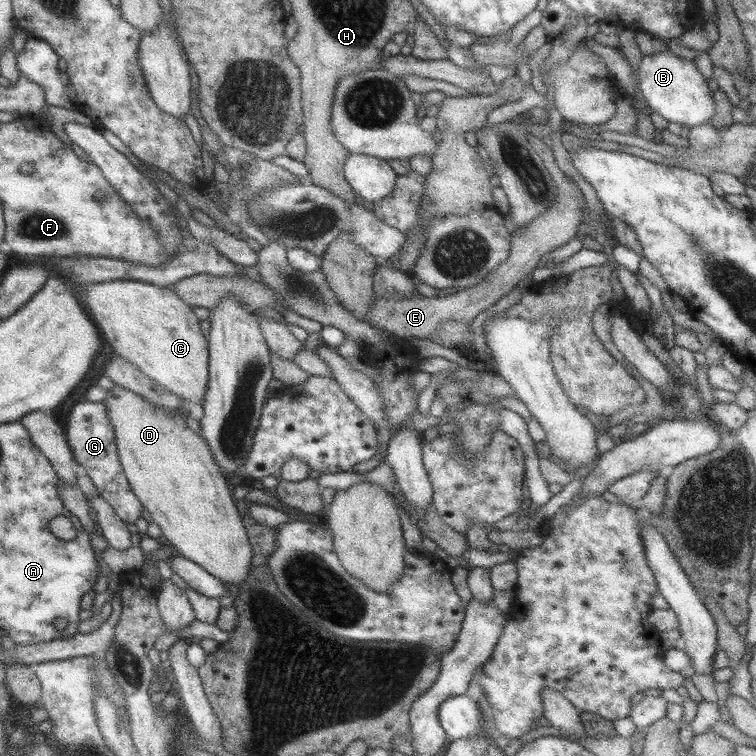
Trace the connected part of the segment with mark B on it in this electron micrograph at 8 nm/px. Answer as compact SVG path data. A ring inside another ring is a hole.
M674 50L643 55L639 69L640 90L660 123L678 122L694 128L711 122L716 114L713 92L691 57Z

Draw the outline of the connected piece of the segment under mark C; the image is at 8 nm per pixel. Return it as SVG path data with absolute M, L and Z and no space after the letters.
M114 279L88 285L83 302L104 341L113 346L116 355L123 356L160 386L183 398L187 406L190 403L203 403L205 388L209 383L209 339L204 336L193 307L186 304L172 287Z

